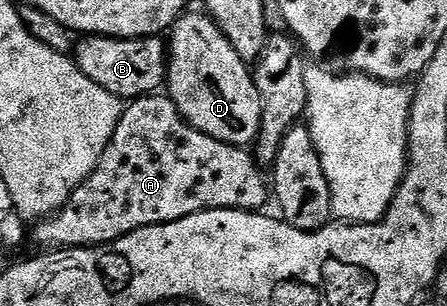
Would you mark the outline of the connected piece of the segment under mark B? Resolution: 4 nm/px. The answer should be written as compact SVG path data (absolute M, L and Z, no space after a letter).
M82 35L74 44L72 52L74 64L100 89L108 89L108 93L123 101L141 99L144 95L155 94L166 82L168 70L168 43L165 38L156 35L145 35L139 39L113 39L110 35Z

